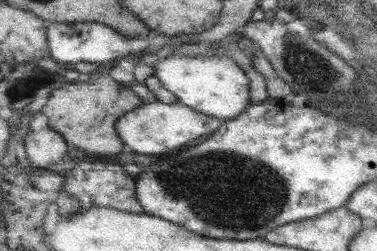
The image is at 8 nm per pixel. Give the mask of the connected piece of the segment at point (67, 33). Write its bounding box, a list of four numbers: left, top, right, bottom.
[49,22,140,63]

